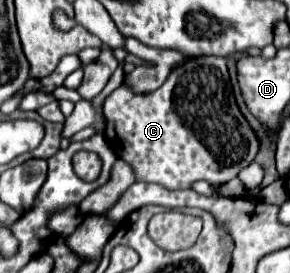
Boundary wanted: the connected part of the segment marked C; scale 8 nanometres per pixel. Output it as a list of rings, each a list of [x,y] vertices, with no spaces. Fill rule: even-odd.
[[[200,56],[186,62],[186,66],[170,72],[168,80],[158,90],[146,96],[132,94],[126,86],[116,88],[104,100],[104,116],[104,136],[108,144],[112,142],[116,156],[132,166],[136,172],[136,182],[154,182],[168,190],[190,190],[198,180],[206,180],[216,186],[226,184],[236,178],[242,168],[252,164],[260,150],[260,140],[234,98],[226,58],[220,56]]]

